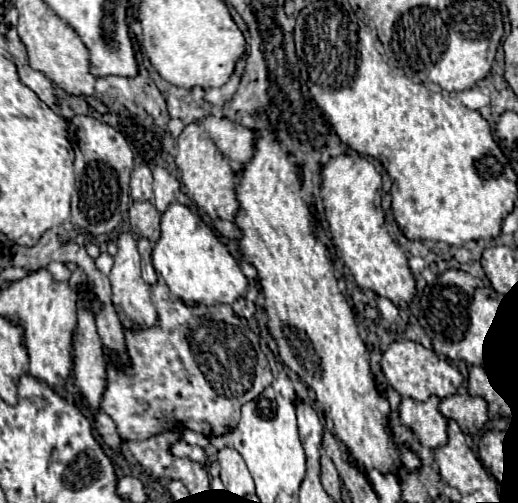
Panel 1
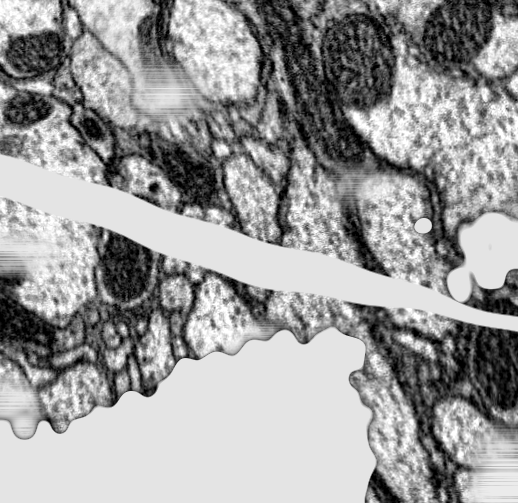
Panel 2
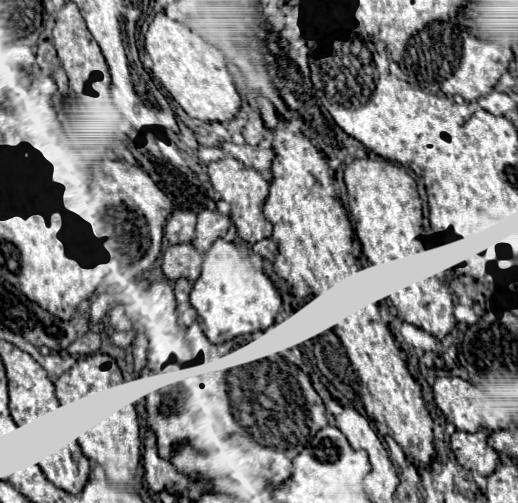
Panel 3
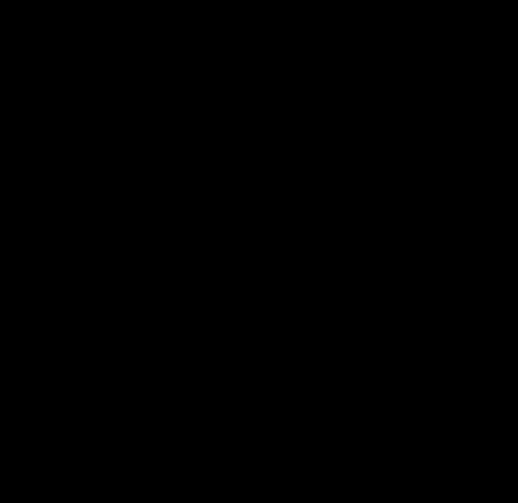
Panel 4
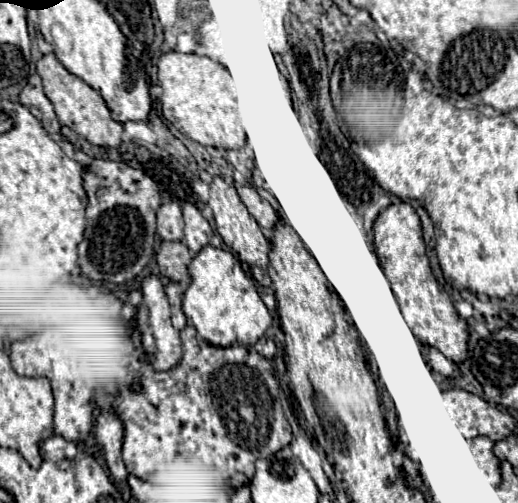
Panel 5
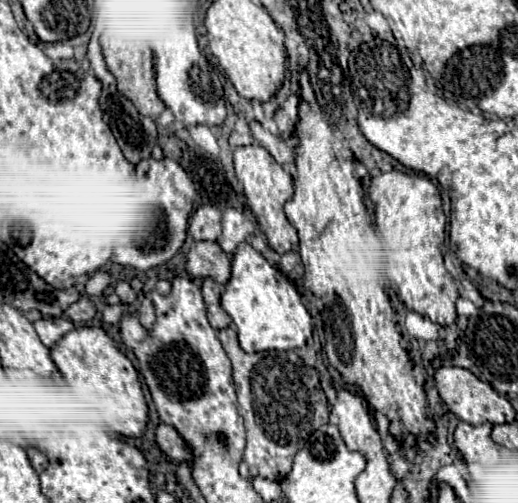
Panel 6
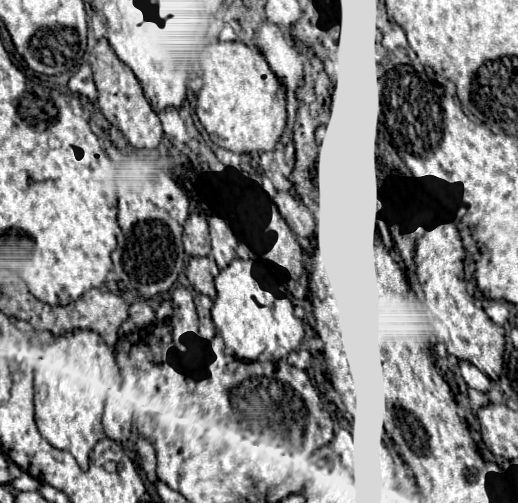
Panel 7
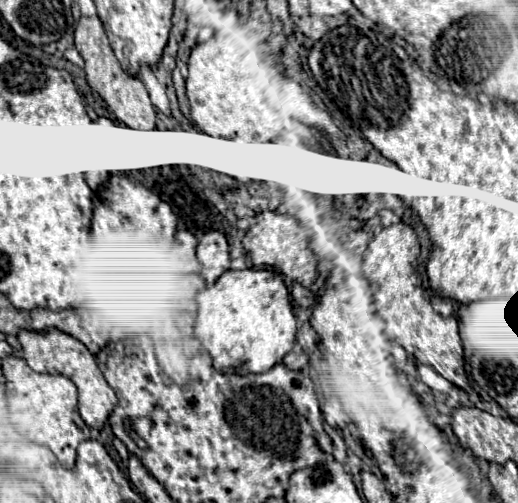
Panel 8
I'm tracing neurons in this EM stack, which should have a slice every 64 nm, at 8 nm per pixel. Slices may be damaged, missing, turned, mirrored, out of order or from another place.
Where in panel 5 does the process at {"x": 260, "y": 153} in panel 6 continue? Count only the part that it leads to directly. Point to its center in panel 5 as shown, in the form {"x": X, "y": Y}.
{"x": 239, "y": 229}

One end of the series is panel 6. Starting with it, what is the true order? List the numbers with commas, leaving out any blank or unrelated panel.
6, 3, 2, 1, 5, 7, 8

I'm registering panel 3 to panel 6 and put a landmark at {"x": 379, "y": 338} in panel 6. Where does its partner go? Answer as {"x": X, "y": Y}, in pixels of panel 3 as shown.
{"x": 369, "y": 343}

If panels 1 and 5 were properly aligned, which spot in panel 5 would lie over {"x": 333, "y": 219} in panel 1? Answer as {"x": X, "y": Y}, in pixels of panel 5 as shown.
{"x": 382, "y": 259}

